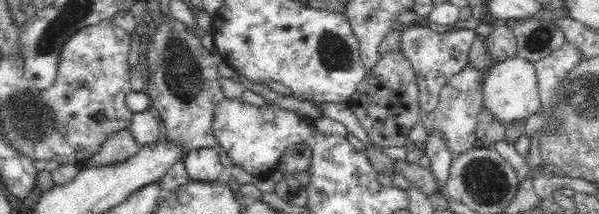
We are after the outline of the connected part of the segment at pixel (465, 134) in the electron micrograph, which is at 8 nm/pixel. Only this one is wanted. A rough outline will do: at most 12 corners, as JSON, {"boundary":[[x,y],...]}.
{"boundary":[[469,60],[422,114],[454,156],[474,147],[484,71]]}

